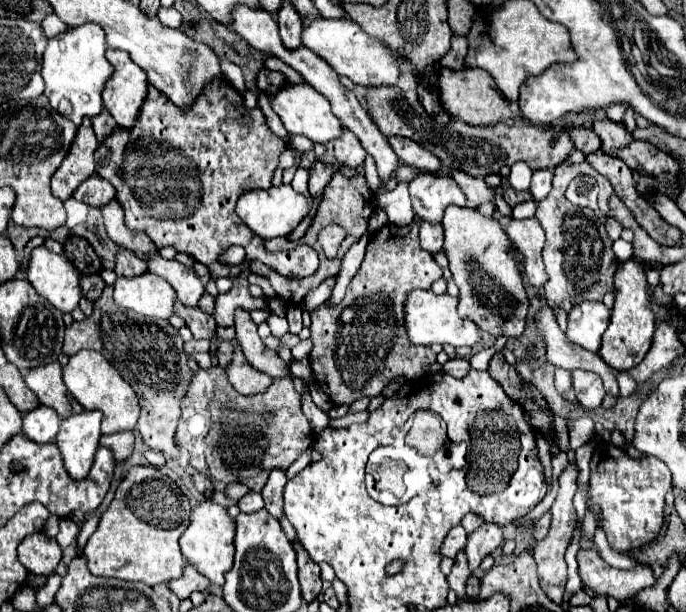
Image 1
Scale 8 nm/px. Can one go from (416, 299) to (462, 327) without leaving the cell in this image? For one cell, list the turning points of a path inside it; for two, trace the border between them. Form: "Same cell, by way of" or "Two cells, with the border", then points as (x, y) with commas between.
Same cell, by way of (425, 302), (447, 330)

